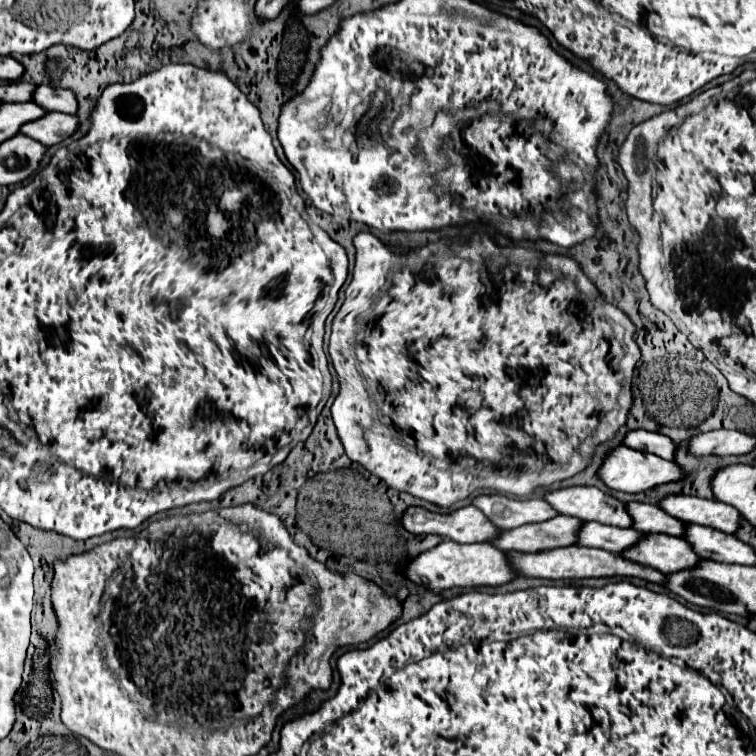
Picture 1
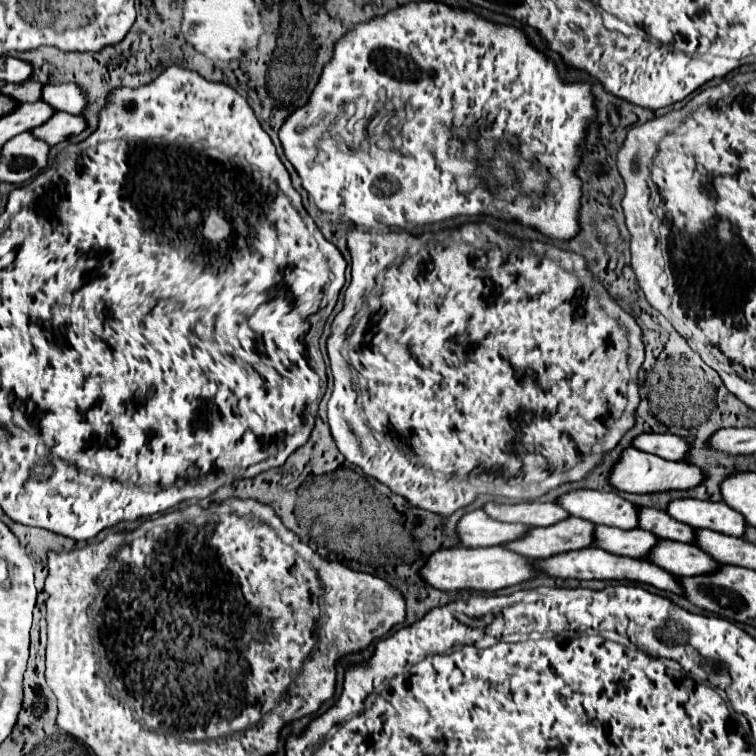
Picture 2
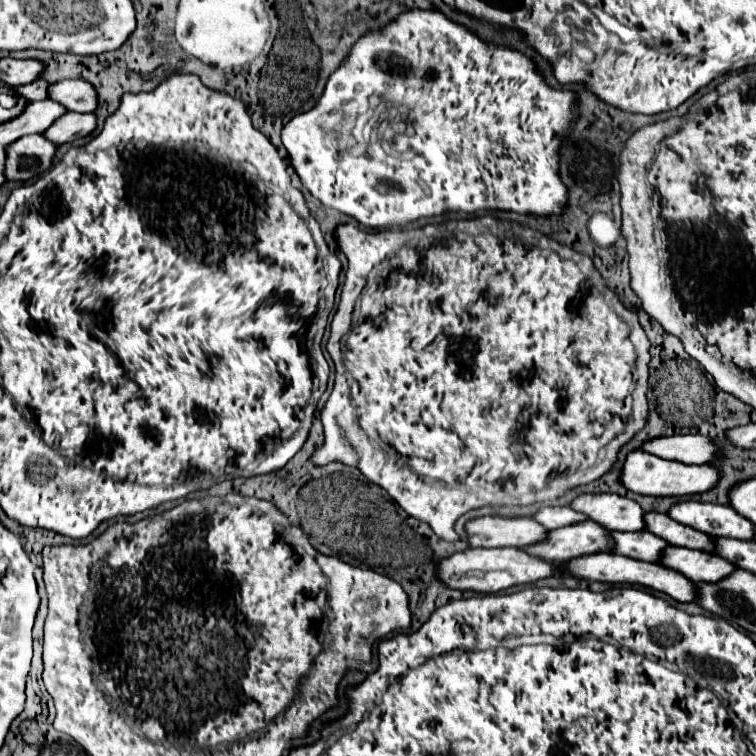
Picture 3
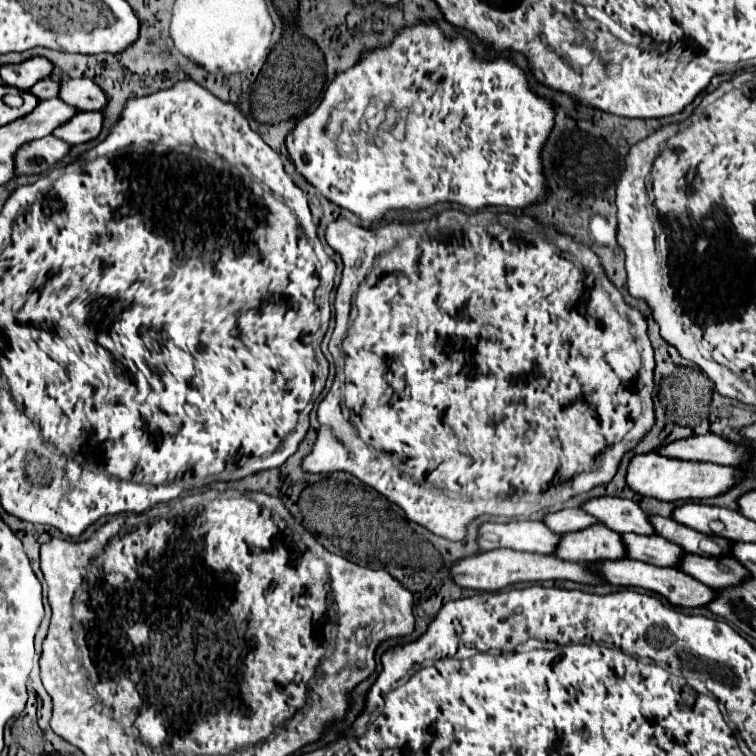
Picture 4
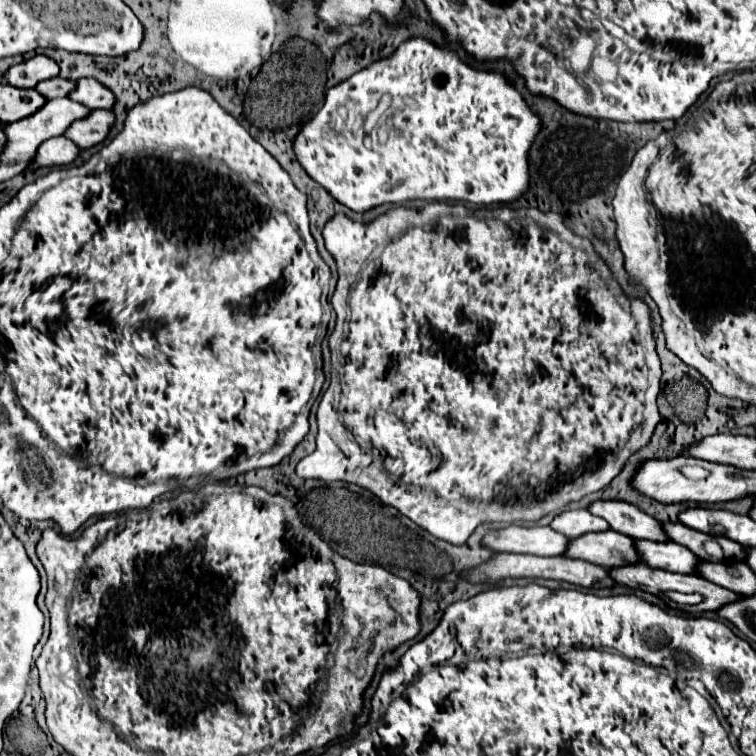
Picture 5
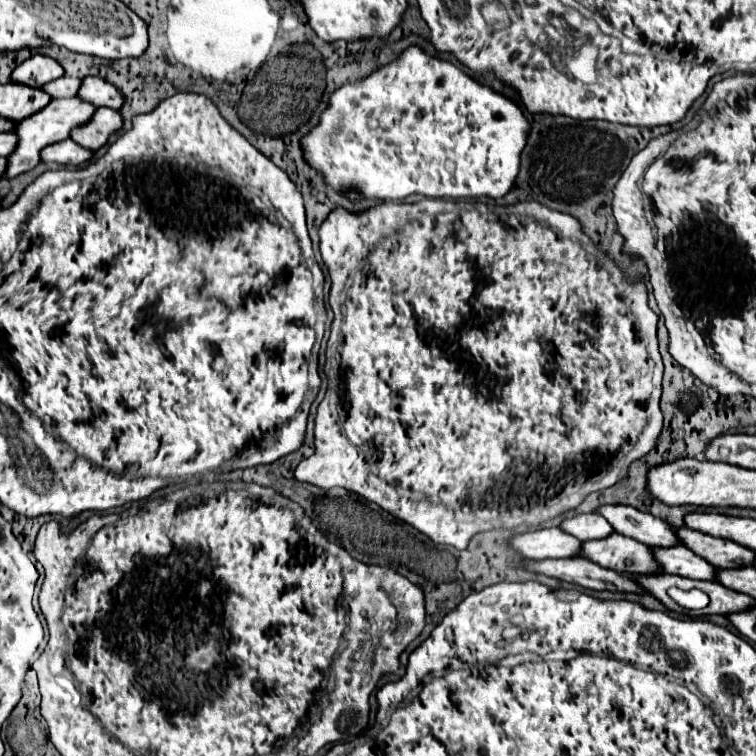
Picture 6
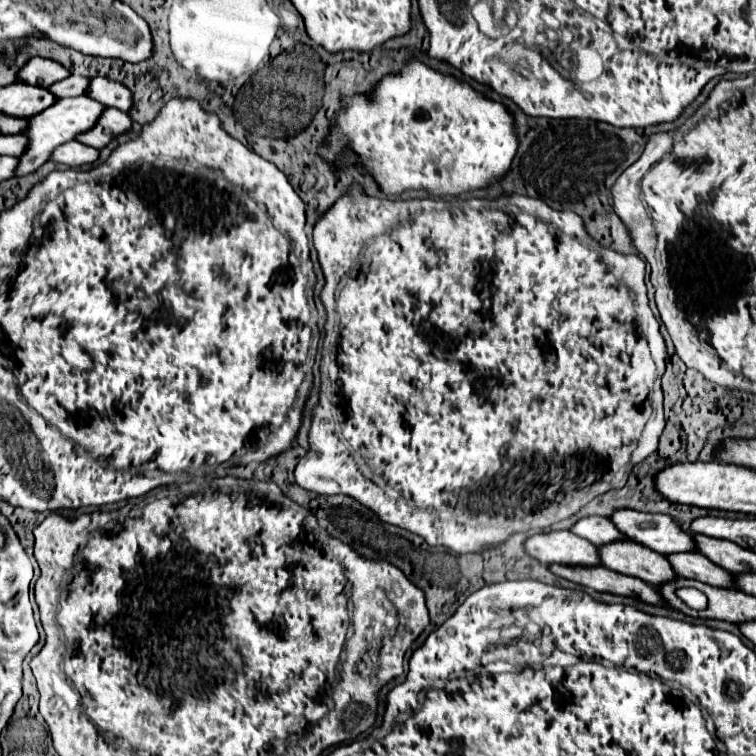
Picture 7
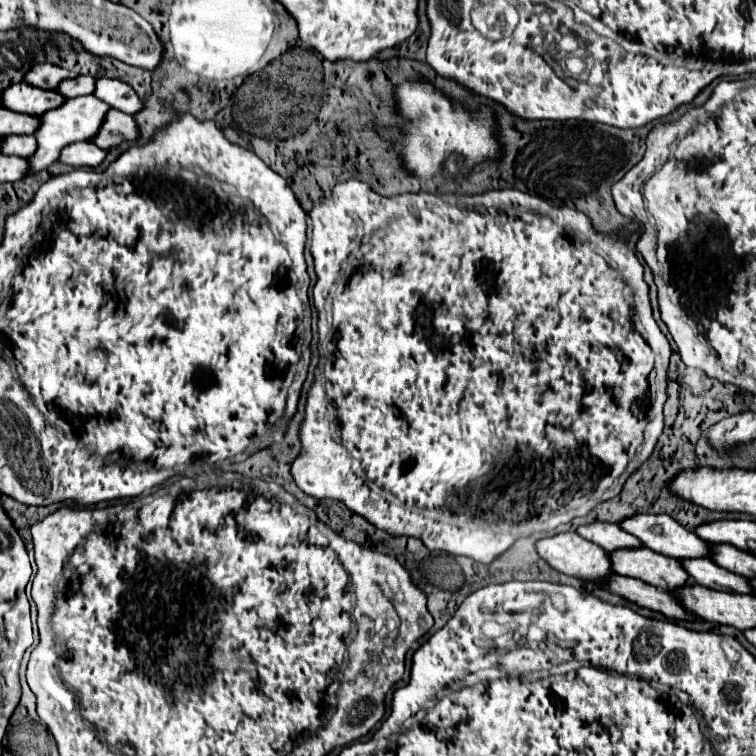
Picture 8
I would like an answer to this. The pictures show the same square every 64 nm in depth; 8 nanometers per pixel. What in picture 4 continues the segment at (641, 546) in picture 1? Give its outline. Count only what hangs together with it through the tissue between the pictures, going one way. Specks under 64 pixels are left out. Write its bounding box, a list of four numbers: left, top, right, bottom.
[682,554,750,588]

